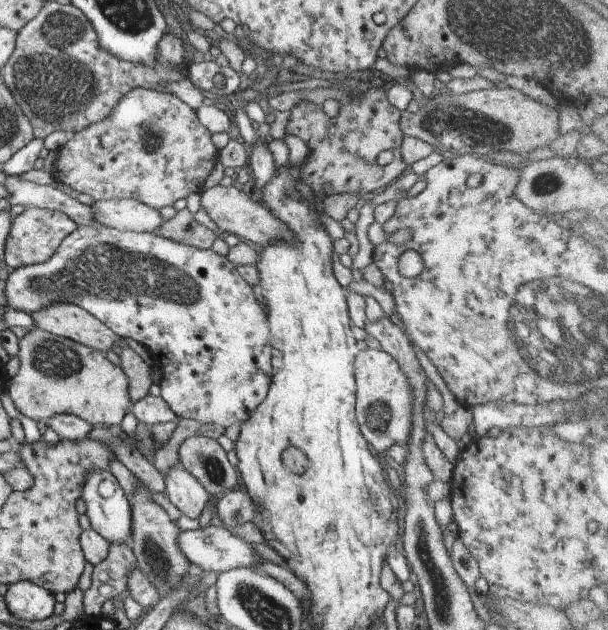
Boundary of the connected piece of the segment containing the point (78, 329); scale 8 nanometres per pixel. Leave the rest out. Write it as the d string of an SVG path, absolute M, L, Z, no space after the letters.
M52 304L30 315L34 320L34 327L68 338L103 355L116 343L118 347L126 347L124 339L114 335L101 321L77 305Z

